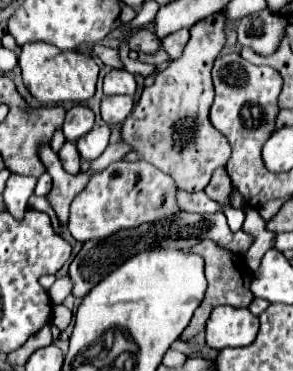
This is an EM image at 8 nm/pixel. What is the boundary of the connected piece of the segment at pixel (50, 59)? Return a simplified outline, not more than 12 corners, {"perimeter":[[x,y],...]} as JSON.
{"perimeter":[[29,42],[19,52],[27,90],[41,104],[95,94],[87,54]]}

